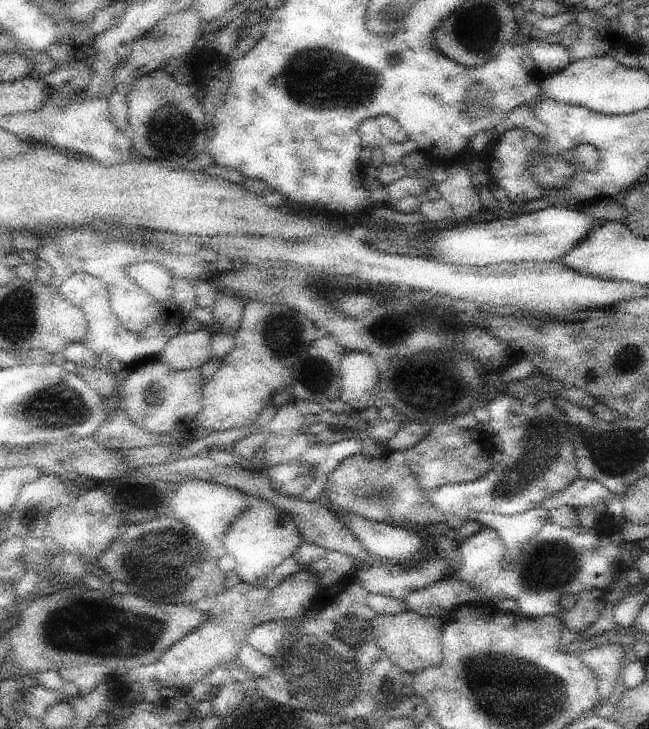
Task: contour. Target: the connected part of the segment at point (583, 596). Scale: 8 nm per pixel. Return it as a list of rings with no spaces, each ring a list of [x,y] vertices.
[[[601,590],[581,592],[575,606],[559,614],[563,626],[580,634],[588,626],[592,626],[600,618],[600,612],[604,610],[606,603],[604,593],[605,591]]]

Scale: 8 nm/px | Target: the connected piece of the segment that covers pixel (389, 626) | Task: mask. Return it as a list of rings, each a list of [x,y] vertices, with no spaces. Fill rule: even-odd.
[[[408,610],[395,615],[377,614],[371,619],[371,625],[375,632],[376,644],[402,672],[406,671],[414,675],[423,668],[442,662],[441,640],[445,630],[445,621],[441,618],[423,617]]]

